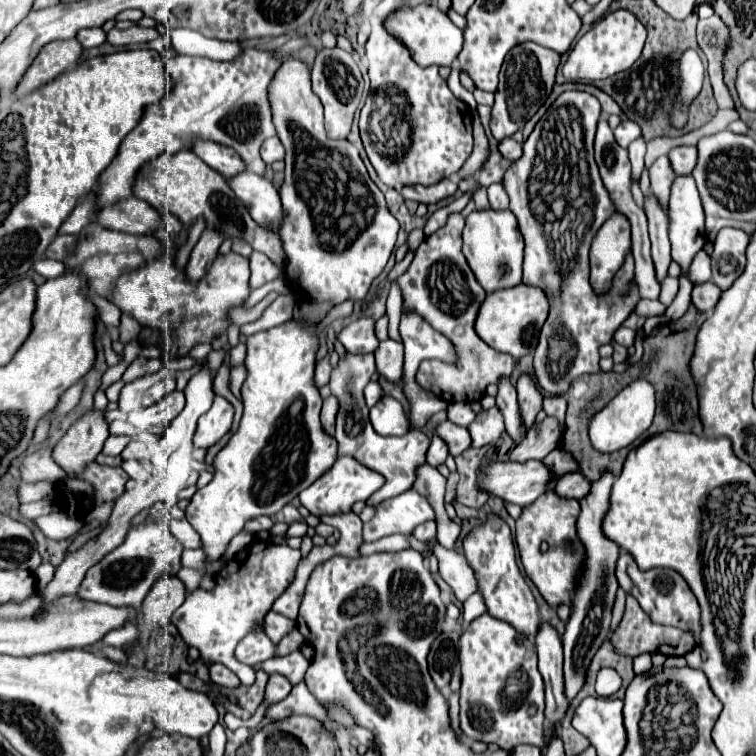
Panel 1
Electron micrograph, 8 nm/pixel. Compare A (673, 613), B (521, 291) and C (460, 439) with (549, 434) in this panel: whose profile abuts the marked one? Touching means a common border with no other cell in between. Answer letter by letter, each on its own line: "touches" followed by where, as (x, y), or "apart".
A: apart
B: apart
C: apart

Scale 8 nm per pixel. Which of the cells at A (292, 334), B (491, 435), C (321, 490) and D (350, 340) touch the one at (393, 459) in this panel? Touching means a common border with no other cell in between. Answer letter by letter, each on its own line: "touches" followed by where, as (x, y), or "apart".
A: touches (337, 445)
B: apart
C: touches (370, 469)
D: touches (359, 353)

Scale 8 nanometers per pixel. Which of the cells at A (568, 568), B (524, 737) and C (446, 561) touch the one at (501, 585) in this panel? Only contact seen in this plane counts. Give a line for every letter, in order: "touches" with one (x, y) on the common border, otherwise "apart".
A: touches (514, 541)
B: touches (510, 625)
C: touches (471, 568)

